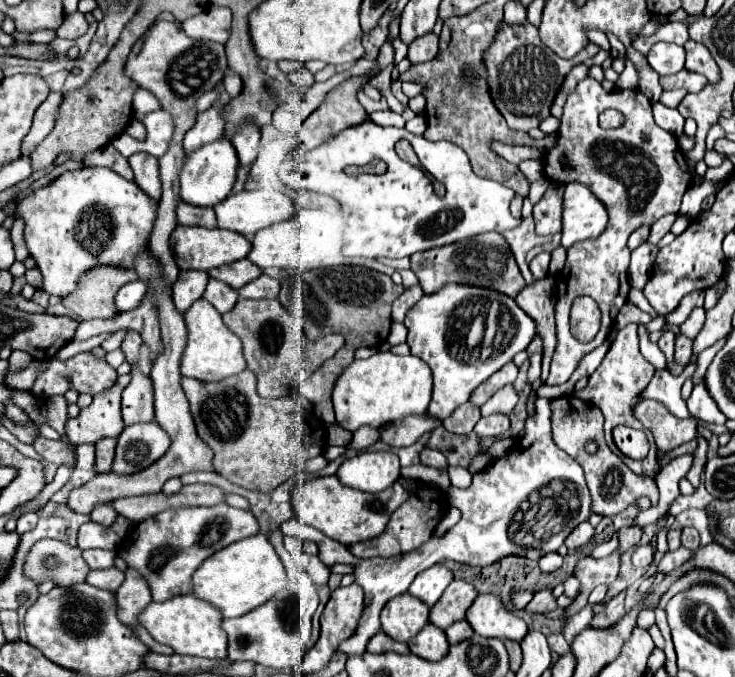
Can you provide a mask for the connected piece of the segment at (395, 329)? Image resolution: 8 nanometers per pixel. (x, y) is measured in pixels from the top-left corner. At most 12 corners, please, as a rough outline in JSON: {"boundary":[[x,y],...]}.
{"boundary":[[394,322],[386,342],[406,342],[406,326]]}

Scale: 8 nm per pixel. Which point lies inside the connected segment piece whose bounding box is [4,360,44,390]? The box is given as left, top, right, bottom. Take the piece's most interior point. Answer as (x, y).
(23, 380)

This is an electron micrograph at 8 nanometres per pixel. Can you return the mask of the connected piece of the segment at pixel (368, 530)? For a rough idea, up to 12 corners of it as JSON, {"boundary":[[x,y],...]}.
{"boundary":[[336,476],[292,490],[298,518],[350,546],[384,532],[408,498],[396,482],[378,494]]}

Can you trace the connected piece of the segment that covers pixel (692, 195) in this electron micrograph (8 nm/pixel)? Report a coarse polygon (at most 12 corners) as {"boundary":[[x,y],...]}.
{"boundary":[[718,181],[686,190],[679,212],[696,218],[705,198],[718,192]]}

